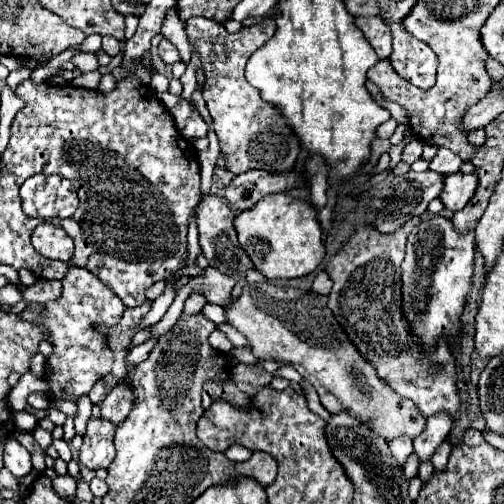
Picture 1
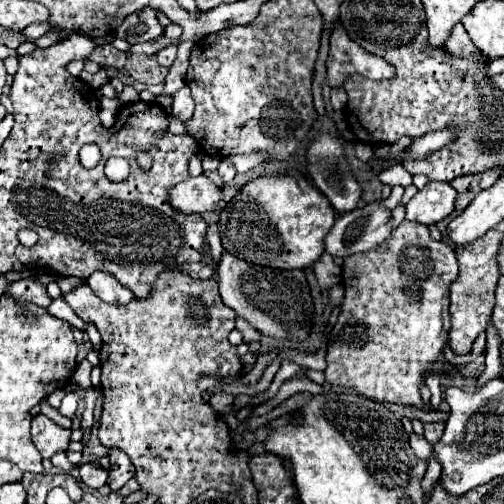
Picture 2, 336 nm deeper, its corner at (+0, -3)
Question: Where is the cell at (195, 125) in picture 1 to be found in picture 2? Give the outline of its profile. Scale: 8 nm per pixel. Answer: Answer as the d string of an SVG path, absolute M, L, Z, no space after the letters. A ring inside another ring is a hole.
M186 85L172 95L172 111L170 113L174 117L178 117L180 121L188 121L192 117L192 113L194 113L194 101L192 101L190 89Z

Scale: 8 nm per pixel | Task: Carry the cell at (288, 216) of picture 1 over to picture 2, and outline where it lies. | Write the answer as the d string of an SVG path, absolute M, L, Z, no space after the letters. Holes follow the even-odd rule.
M294 173L262 175L246 183L220 211L222 249L254 265L306 269L324 253L324 235L336 221L328 199L304 177Z

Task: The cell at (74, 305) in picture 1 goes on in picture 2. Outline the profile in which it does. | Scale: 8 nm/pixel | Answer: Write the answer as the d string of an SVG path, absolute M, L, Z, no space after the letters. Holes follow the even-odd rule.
M92 273L86 283L92 287L92 291L106 303L114 303L114 305L126 305L134 299L132 291L128 291L128 287L124 287L116 277L108 275L108 273Z

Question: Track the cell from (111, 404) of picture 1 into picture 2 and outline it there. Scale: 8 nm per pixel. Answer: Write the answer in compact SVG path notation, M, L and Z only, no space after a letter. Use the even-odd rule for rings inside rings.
M110 449L108 457L110 457L110 463L112 463L110 477L108 477L108 487L110 487L112 493L118 493L124 487L124 483L134 477L134 467L132 467L128 455L118 451L118 449Z

